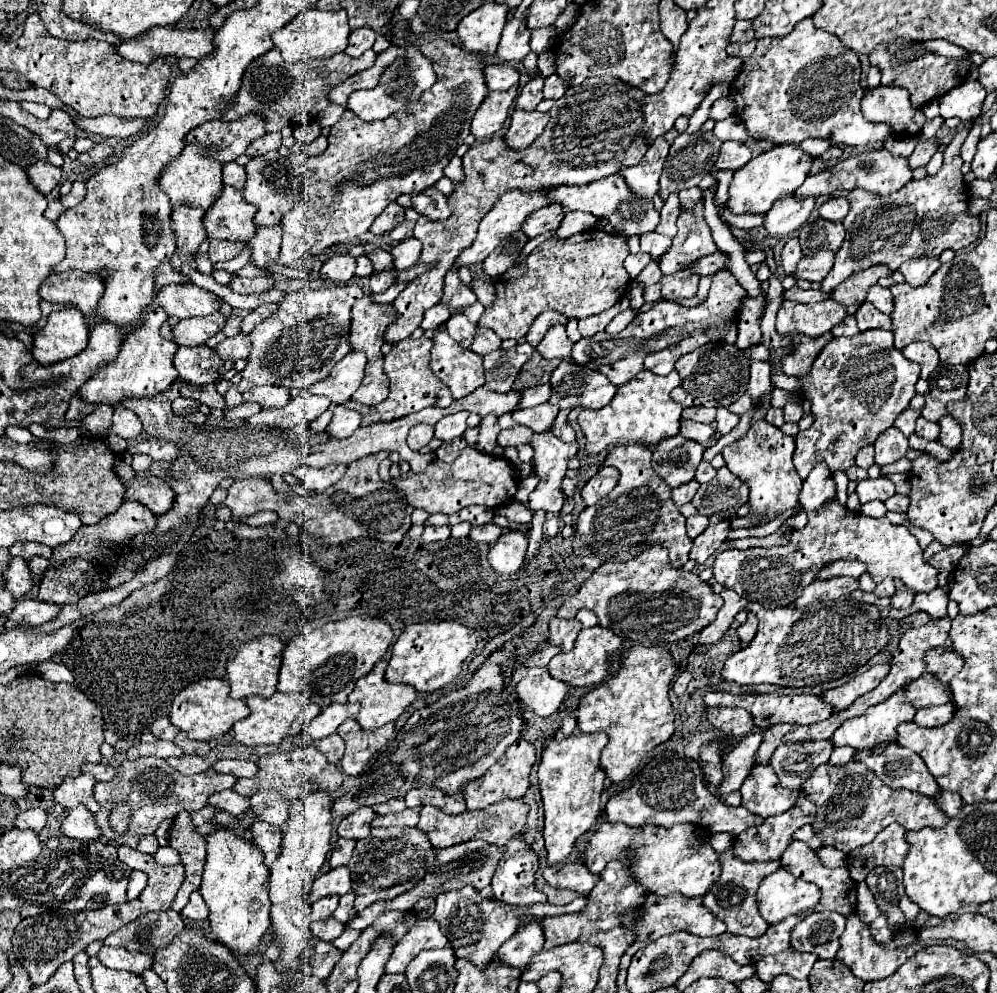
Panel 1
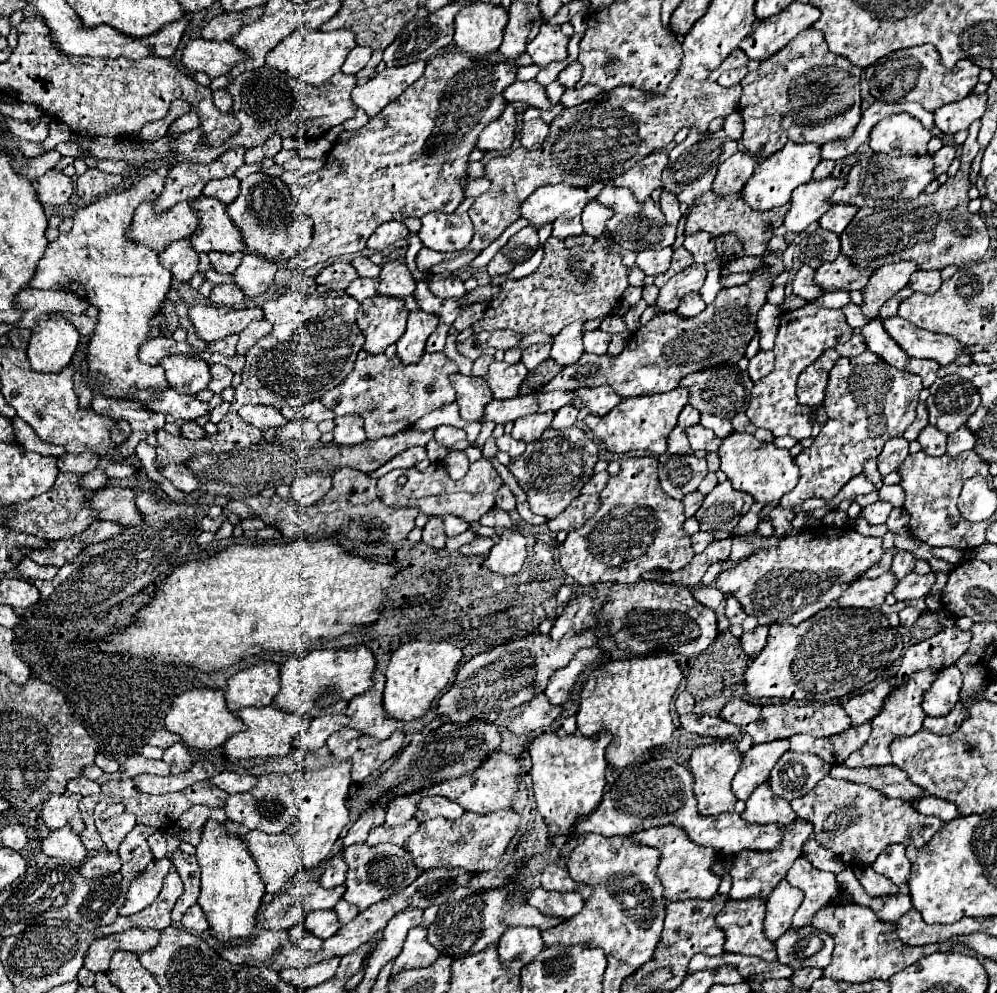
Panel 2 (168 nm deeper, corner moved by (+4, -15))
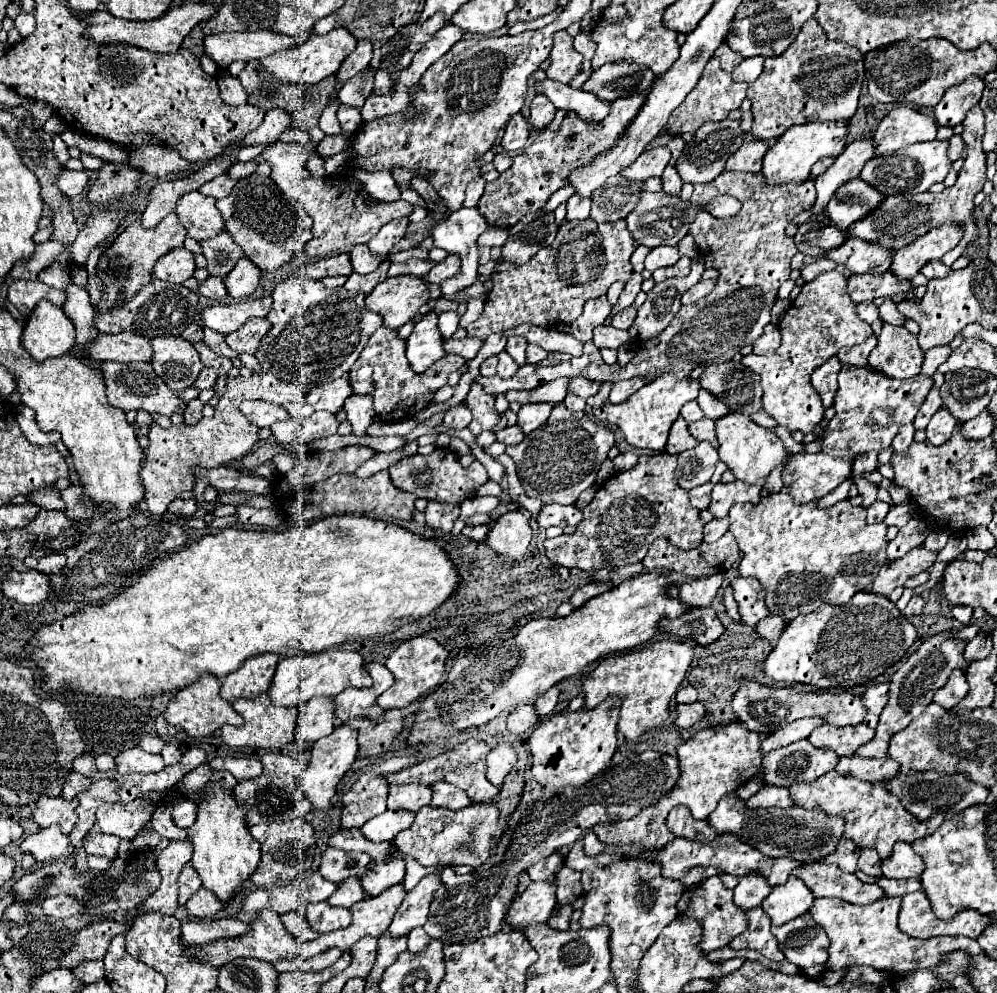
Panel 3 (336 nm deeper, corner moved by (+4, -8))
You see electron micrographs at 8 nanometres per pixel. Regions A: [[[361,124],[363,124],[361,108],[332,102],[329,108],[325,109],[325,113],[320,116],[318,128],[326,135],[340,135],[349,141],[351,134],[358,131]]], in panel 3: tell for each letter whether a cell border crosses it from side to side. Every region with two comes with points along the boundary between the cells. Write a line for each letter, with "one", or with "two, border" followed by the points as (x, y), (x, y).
A: two, border (339, 103), (336, 117), (340, 130), (343, 133), (350, 134)

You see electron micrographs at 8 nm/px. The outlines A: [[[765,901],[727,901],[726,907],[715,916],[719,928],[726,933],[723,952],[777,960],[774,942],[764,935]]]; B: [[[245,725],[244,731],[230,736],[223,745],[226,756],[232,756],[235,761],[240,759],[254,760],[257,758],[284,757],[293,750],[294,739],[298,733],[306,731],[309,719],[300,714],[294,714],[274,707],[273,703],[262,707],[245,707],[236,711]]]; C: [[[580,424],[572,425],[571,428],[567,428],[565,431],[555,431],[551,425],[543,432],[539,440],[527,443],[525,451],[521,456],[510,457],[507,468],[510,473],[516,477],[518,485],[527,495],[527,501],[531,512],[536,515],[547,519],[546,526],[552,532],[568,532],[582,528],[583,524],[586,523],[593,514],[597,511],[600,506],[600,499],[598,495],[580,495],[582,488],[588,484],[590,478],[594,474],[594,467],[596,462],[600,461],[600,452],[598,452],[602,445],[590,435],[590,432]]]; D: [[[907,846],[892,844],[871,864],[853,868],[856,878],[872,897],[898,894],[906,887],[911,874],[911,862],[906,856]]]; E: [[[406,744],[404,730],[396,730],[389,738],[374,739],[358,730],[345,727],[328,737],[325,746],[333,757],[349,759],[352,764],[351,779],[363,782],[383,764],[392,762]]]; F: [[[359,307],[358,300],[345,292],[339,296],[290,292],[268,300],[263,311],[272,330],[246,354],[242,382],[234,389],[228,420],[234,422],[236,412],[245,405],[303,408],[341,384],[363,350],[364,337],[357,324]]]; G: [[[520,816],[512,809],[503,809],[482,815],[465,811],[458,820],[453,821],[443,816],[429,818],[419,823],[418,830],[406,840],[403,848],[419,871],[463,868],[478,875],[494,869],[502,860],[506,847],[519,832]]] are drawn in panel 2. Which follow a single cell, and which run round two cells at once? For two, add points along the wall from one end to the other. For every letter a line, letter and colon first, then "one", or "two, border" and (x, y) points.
A: one
B: one
C: two, border (579, 494), (568, 507), (553, 518), (547, 519)
D: two, border (872, 865), (876, 871), (901, 888)
E: one
F: one
G: one

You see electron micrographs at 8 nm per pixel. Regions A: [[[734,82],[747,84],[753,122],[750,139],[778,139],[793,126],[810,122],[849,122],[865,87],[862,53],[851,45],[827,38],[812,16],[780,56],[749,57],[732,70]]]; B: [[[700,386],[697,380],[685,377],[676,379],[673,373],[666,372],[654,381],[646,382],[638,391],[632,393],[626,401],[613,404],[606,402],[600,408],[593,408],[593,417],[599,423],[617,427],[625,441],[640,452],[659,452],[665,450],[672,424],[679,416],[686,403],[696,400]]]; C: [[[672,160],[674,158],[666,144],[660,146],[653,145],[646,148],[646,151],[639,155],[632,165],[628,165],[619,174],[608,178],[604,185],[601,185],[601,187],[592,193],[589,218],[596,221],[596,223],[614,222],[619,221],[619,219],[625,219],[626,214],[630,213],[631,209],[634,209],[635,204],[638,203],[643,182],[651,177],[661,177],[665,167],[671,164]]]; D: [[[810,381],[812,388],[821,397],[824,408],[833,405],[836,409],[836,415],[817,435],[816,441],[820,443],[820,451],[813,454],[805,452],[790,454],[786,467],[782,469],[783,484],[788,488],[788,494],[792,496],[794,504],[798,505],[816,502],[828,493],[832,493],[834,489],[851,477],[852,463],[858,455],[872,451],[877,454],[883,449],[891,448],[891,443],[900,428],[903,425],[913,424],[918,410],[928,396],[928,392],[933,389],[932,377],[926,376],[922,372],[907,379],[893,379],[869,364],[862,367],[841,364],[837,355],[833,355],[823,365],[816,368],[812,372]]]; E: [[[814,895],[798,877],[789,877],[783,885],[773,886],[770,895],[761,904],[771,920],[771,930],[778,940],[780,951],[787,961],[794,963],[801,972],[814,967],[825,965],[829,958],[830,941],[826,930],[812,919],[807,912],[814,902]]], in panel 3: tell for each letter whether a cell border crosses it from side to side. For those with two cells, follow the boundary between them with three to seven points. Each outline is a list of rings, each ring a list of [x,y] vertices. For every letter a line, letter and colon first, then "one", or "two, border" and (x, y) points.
A: two, border (765, 58), (762, 70), (754, 80), (747, 84)
B: one
C: two, border (619, 174), (631, 180), (642, 184)
D: two, border (841, 364), (837, 372), (837, 386), (832, 397), (833, 404)
E: two, border (806, 912), (779, 925), (771, 926)

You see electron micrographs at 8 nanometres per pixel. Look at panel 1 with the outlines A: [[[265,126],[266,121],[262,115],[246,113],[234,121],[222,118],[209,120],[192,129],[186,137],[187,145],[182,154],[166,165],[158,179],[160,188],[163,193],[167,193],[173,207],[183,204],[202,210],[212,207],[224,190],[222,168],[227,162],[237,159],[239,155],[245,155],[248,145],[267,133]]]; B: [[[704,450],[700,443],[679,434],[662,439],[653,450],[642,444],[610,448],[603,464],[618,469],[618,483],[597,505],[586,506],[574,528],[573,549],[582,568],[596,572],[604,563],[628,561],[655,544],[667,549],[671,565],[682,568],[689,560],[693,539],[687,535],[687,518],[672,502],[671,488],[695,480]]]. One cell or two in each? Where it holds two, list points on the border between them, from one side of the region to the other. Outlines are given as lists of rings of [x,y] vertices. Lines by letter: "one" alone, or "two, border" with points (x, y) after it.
A: two, border (187, 144), (189, 142), (205, 144), (210, 149), (213, 157), (224, 164)
B: two, border (652, 450), (650, 457), (651, 468), (670, 488)

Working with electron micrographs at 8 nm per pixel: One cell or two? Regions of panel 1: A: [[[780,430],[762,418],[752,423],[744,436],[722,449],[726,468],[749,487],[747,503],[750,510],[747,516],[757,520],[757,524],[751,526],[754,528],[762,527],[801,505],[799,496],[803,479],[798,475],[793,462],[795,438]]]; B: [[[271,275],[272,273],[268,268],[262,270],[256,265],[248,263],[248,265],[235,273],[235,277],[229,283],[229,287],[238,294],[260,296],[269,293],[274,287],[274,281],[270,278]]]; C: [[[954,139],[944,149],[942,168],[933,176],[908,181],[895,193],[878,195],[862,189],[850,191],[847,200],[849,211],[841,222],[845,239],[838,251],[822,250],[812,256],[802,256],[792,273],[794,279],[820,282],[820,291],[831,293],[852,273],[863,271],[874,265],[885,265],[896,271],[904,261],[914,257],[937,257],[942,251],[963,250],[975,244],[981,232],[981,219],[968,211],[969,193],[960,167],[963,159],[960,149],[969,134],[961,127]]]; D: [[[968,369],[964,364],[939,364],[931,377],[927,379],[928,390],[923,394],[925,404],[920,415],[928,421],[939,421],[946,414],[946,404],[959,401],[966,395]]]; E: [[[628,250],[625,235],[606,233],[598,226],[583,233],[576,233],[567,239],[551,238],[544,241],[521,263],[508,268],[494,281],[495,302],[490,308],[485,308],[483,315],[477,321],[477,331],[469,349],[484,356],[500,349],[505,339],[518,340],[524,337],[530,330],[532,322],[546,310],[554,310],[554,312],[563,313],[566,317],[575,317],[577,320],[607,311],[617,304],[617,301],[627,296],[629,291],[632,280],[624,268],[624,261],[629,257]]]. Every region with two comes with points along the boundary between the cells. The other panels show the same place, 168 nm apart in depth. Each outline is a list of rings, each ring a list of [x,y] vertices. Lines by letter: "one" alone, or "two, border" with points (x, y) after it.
A: one
B: two, border (235, 276), (255, 277), (263, 275), (269, 277)
C: two, border (835, 252), (833, 264), (821, 279), (821, 282)
D: one
E: two, border (477, 326), (491, 328), (502, 340)

